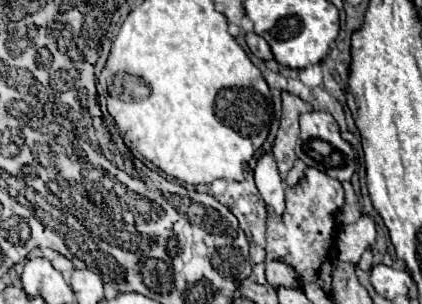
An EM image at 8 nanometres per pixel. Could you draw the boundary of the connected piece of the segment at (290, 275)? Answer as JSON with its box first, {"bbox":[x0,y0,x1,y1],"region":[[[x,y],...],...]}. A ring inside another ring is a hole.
{"bbox":[267,262,299,288],"region":[[[269,262],[267,264],[267,282],[273,288],[279,288],[279,286],[297,288],[299,286],[295,270],[291,266],[287,266],[287,264],[281,264],[281,262]]]}

